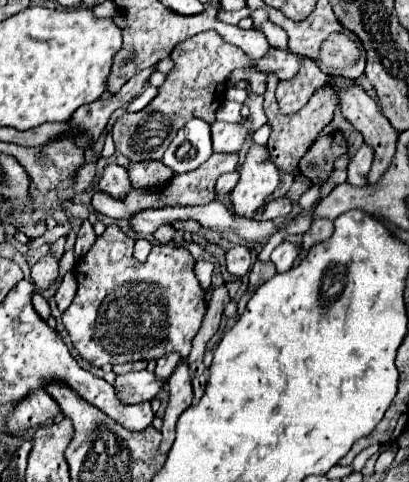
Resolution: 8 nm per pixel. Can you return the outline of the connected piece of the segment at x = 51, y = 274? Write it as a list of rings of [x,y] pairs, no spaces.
[[[48,251],[48,255],[44,255],[38,263],[32,265],[32,281],[40,289],[46,289],[58,279],[58,269],[60,269],[58,257],[52,251]]]

